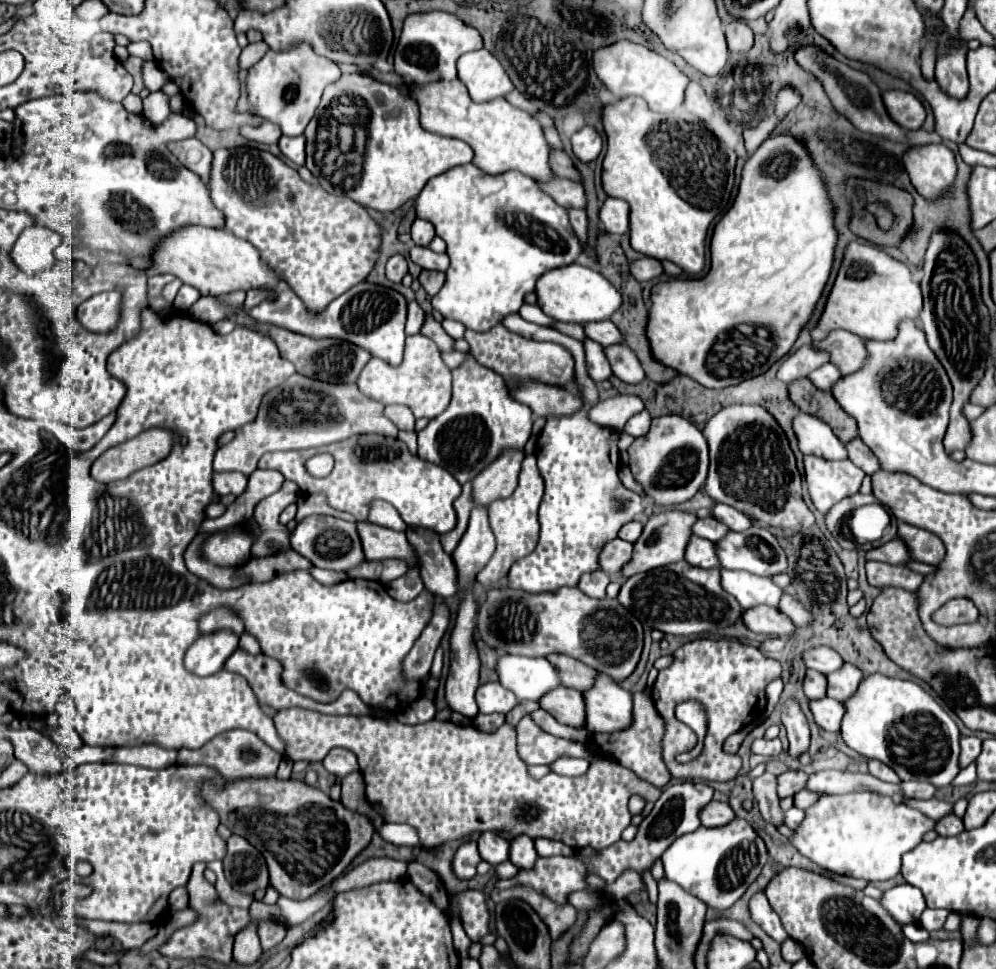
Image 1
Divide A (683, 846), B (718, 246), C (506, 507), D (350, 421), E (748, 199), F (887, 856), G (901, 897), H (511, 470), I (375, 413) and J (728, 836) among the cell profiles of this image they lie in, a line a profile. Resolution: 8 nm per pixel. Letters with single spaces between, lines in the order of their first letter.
A J
B E
C
D I
F
G
H

